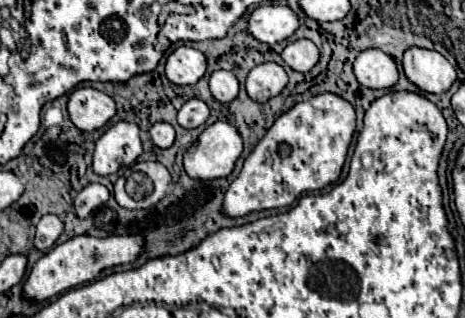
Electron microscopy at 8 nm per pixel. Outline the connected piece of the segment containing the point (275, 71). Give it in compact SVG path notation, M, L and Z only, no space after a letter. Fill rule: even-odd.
M263 63L249 71L247 93L257 103L267 103L287 87L287 73L277 63Z

